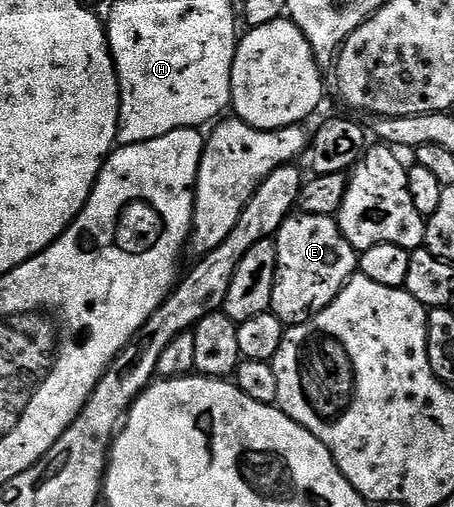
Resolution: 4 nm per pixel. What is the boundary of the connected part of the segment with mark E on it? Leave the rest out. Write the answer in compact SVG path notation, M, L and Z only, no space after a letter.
M291 214L280 225L273 241L278 268L270 311L284 325L302 323L323 311L358 271L359 252L343 237L337 218L329 215Z

